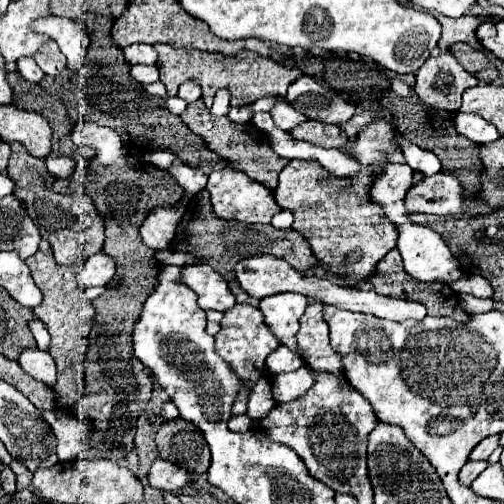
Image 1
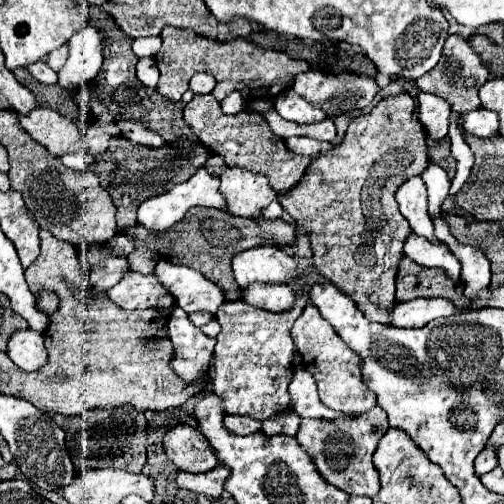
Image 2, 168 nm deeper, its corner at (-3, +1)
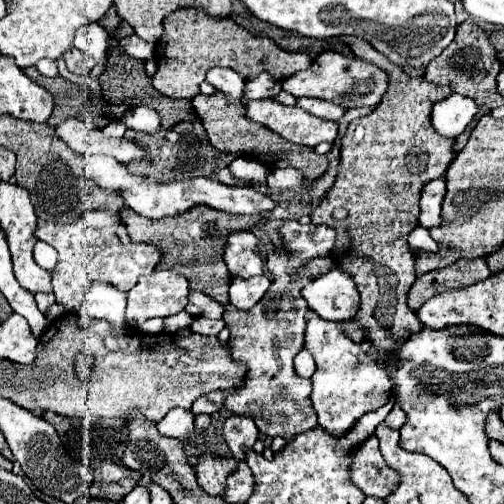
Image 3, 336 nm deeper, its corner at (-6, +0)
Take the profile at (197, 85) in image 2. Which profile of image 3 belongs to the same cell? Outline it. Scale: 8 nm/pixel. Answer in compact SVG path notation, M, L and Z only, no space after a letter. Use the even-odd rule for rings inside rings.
M215 67L207 73L207 83L211 83L217 91L221 91L229 101L241 101L243 99L243 87L245 81L231 69Z

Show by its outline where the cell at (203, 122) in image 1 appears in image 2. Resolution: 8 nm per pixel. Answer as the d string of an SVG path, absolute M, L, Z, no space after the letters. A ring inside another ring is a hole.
M212 94L194 96L184 108L184 120L190 124L190 128L204 146L208 146L214 154L220 154L224 158L226 166L240 166L264 174L270 180L272 188L280 194L284 190L290 190L296 182L300 182L310 164L310 158L306 158L304 162L304 156L290 152L286 148L286 142L282 142L268 130L268 124L258 112L242 110L234 116L226 116L220 108L220 102L212 98Z

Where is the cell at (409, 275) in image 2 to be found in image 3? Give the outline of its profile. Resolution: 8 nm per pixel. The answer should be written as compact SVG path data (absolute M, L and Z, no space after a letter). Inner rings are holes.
M483 257L459 259L449 267L433 269L433 271L417 277L407 293L407 305L411 311L417 311L433 295L439 295L447 289L469 287L473 283L487 279L487 275L491 275L491 273L489 273L489 267Z

